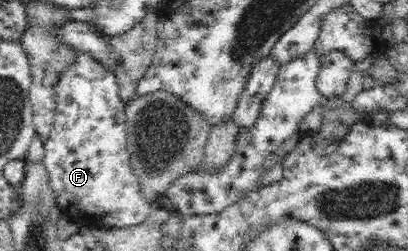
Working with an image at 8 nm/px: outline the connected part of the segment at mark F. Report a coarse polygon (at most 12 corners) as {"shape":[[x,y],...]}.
{"shape":[[115,73],[58,74],[44,143],[62,216],[130,227],[151,212]]}

